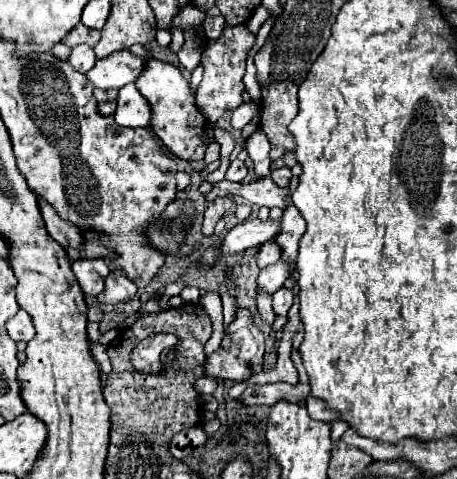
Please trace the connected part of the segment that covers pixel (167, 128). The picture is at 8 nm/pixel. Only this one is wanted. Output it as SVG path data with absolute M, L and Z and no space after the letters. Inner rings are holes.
M146 58L148 64L144 66L144 72L134 82L140 94L148 100L152 108L152 132L164 142L164 146L184 160L202 160L206 152L206 144L202 142L202 130L206 126L204 116L194 104L192 90L188 86L188 80L182 76L182 72L168 62L158 62L156 58Z

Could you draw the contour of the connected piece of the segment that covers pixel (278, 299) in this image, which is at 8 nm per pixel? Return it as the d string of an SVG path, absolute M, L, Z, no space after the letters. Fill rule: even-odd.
M280 288L274 296L274 312L278 316L286 316L290 306L292 306L292 300L294 300L294 292L292 290L286 290L286 288Z

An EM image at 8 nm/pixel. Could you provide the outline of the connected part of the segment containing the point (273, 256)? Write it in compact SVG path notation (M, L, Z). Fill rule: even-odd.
M262 244L260 252L256 256L258 268L268 268L268 264L276 264L280 260L280 248L276 244Z

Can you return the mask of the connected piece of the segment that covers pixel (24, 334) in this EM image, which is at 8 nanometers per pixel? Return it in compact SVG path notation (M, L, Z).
M20 310L16 316L12 316L8 322L6 322L6 330L8 330L8 336L14 340L14 342L28 342L32 340L34 336L34 326L32 326L32 320L28 316L28 312Z

